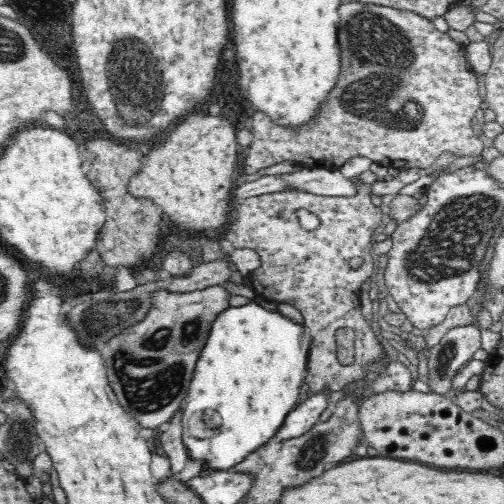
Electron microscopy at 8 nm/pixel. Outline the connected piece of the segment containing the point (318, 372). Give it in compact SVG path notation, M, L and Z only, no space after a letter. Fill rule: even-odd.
M359 176L348 178L348 181L356 187L355 193L350 196L322 196L299 190L295 186L286 186L282 191L246 198L237 206L238 218L230 222L220 235L220 238L230 242L234 249L248 248L254 250L260 257L258 268L247 275L250 285L257 294L261 294L275 303L293 302L294 307L300 311L311 341L305 379L315 393L320 393L324 384L329 383L332 394L340 394L344 385L364 378L365 371L362 369L362 364L388 357L384 356L380 341L374 337L372 325L369 327L360 315L359 307L359 286L362 284L362 280L368 278L374 270L371 249L372 234L380 226L385 208L372 203L370 199L373 191L372 184L362 182ZM298 210L308 210L310 214L314 214L320 222L318 226L314 230L302 227L296 213ZM354 257L362 258L362 263L358 268L350 266L350 260ZM338 328L354 328L355 330L354 361L345 366L336 357L336 330Z

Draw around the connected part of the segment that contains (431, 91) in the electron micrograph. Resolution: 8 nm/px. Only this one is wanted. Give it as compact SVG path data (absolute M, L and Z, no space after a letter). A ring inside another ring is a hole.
M354 1L342 2L337 8L337 13L340 17L340 22L337 26L337 40L339 41L340 51L340 74L336 86L332 87L332 92L328 92L328 96L326 96L324 102L319 104L320 108L318 108L314 120L310 120L308 124L302 124L302 128L286 128L270 119L270 116L267 116L266 113L254 112L254 116L252 116L252 120L250 120L252 139L251 143L244 147L244 158L241 164L241 171L246 175L253 175L257 173L260 168L266 168L266 166L272 166L272 164L278 164L278 162L288 159L296 162L304 162L308 168L338 168L344 161L354 156L364 156L373 162L381 163L388 167L393 166L404 169L428 168L436 162L436 158L445 153L453 157L472 157L480 159L484 144L474 136L471 126L471 120L476 116L480 102L480 97L478 96L478 83L476 83L477 75L467 61L464 46L450 39L448 33L438 31L430 19L412 11L403 11L390 7L382 7L377 4Z

